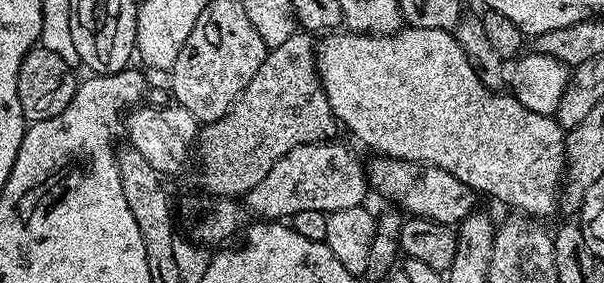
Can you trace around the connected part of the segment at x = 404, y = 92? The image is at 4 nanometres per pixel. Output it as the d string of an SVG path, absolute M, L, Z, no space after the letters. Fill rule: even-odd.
M411 26L401 27L400 31L392 33L390 36L373 36L371 32L350 32L347 30L336 30L325 35L319 41L316 49L316 69L320 75L322 86L326 90L326 98L330 102L330 110L336 115L337 121L344 124L365 144L368 148L373 148L373 153L381 156L389 156L395 160L409 160L419 164L433 164L458 178L473 193L484 196L493 196L500 204L509 204L512 210L519 210L532 218L544 218L558 208L558 197L562 192L562 181L566 175L566 165L564 162L564 138L565 129L561 128L555 115L534 113L528 110L522 102L516 100L512 94L503 91L492 92L478 78L474 66L462 54L462 46L458 46L455 35L451 31L430 30L429 28L414 28Z

